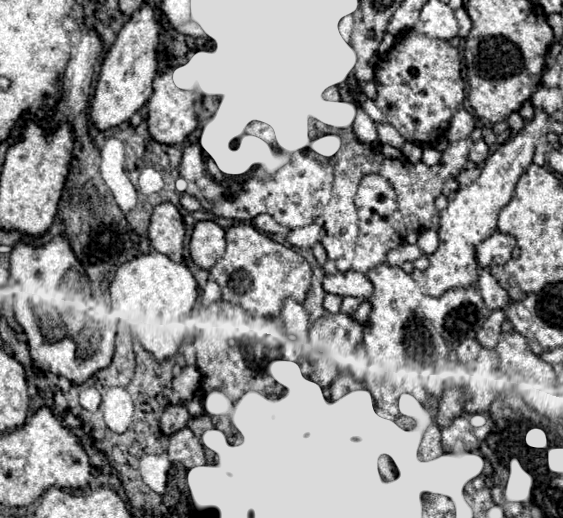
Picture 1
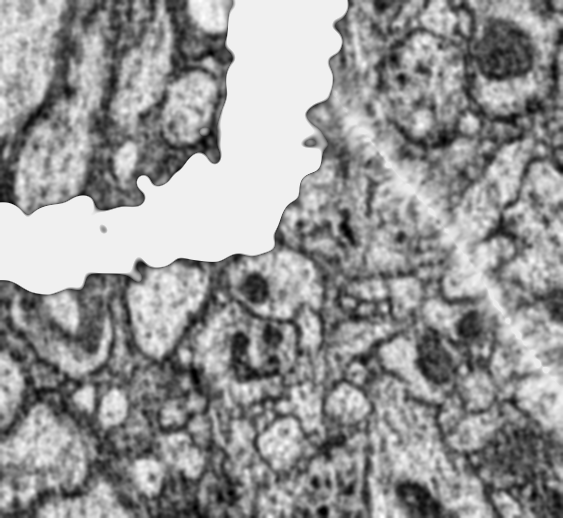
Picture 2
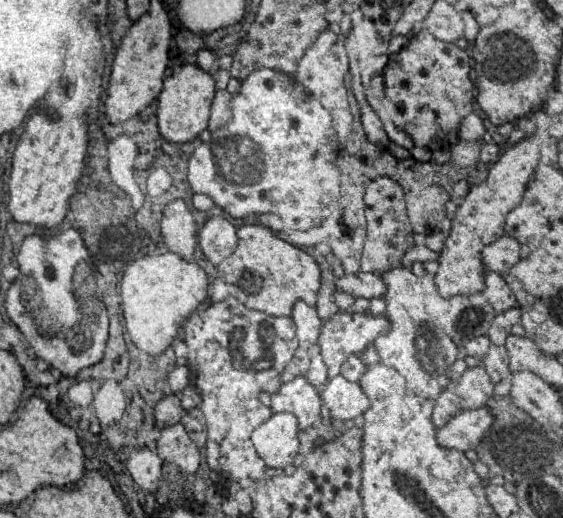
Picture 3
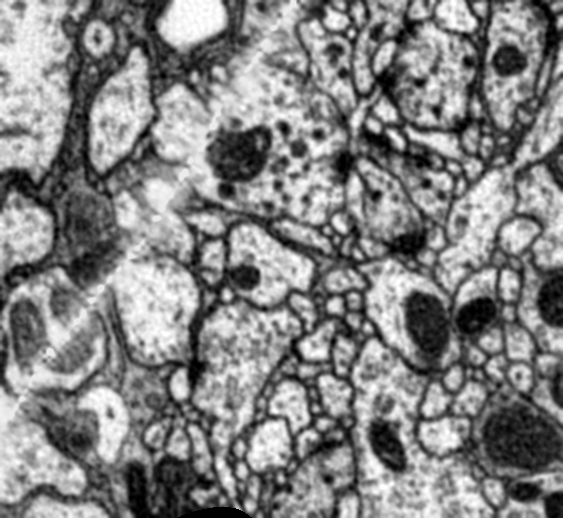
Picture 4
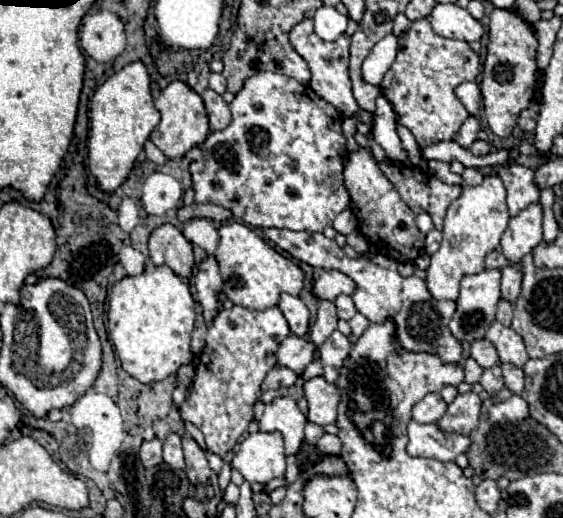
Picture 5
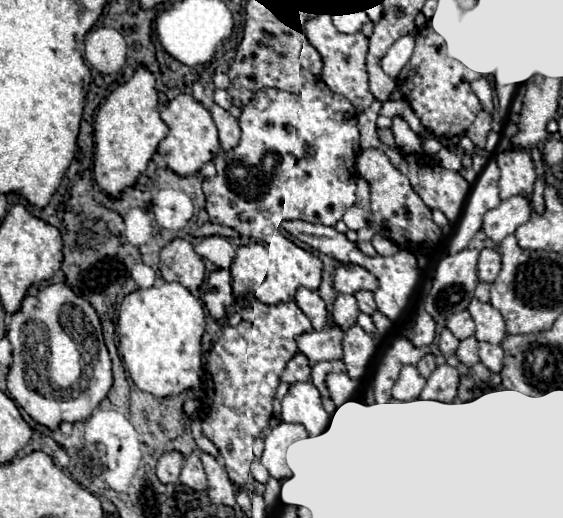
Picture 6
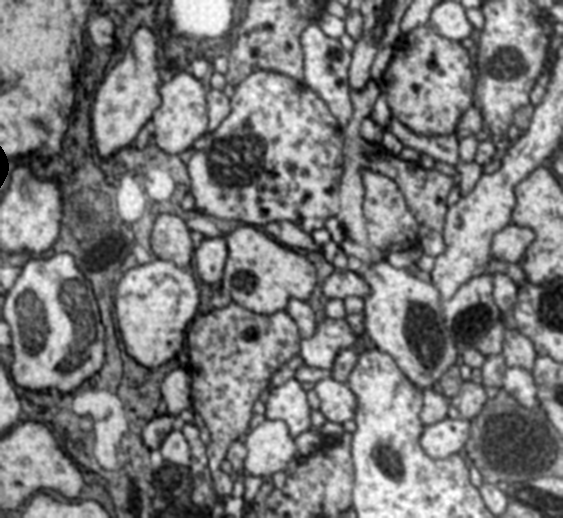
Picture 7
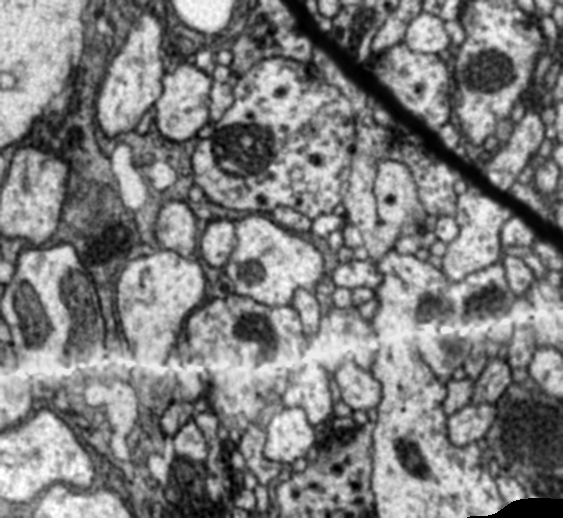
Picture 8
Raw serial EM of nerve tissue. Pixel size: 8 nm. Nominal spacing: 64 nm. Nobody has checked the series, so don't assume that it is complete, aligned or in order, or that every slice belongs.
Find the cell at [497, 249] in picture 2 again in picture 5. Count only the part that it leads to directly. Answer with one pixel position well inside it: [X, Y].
[524, 232]

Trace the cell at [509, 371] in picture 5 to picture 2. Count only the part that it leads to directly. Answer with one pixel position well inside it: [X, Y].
[546, 402]

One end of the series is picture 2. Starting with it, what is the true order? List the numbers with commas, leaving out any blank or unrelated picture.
2, 3, 1, 8, 7, 4, 6, 5

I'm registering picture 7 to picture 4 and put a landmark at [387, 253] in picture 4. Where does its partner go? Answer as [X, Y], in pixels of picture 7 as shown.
[383, 258]

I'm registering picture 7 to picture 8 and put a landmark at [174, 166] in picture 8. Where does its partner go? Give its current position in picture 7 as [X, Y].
[171, 174]

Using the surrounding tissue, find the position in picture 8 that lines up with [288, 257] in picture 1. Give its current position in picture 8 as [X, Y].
[303, 247]

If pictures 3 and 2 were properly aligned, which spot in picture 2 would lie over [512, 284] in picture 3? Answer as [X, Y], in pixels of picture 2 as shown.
[506, 281]

